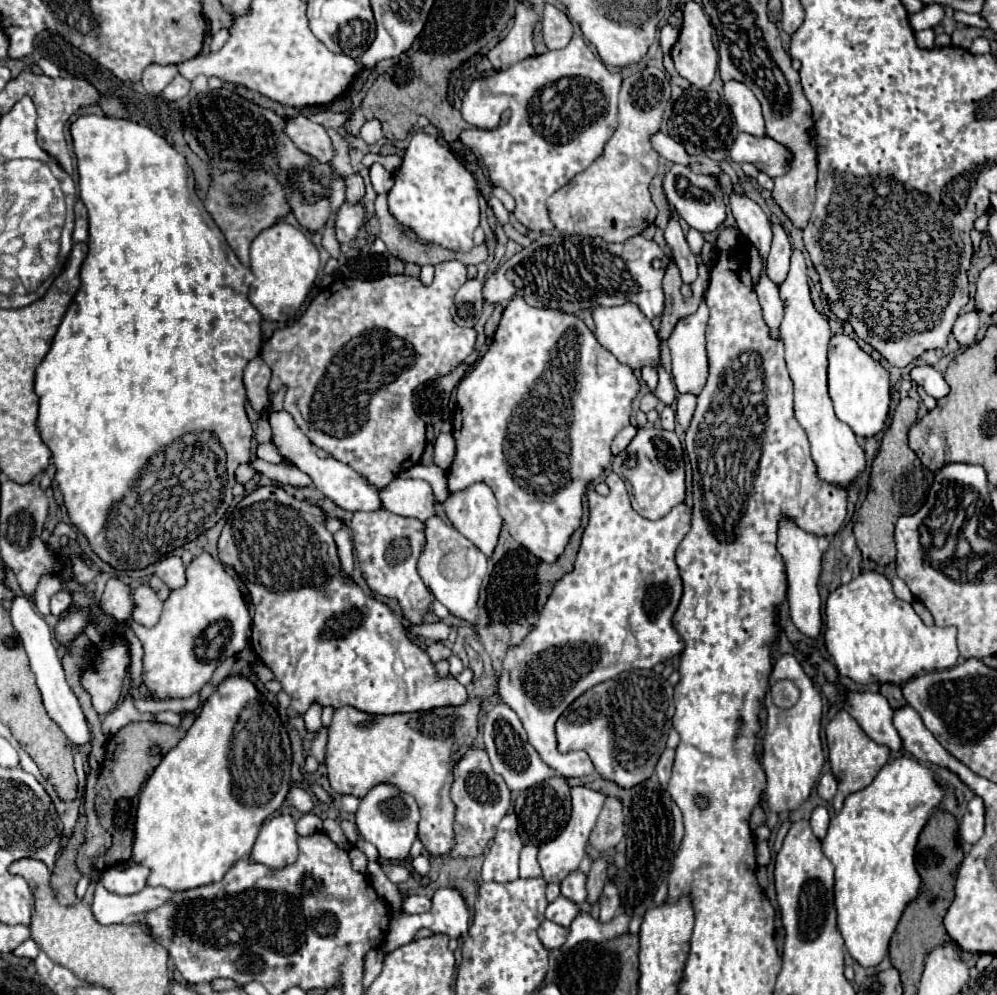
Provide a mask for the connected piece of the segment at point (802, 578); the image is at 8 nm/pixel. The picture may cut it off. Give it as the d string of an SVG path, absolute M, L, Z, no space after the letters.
M783 519L781 527L779 527L777 549L787 567L787 579L789 579L787 601L789 601L789 609L791 609L791 619L799 631L803 631L805 635L815 639L821 629L821 599L817 593L817 579L819 579L819 571L821 571L821 551L817 547L817 537L795 527L795 523Z

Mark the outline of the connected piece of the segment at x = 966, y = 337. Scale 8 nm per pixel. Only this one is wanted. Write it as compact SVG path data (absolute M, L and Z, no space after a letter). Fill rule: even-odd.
M971 311L967 315L959 315L955 325L953 325L953 337L955 341L965 347L965 345L973 345L975 343L975 335L979 329L979 313Z

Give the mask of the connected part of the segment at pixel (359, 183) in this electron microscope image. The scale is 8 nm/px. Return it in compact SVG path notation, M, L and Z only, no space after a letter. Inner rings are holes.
M349 175L347 177L347 201L361 201L365 193L365 185L363 185L363 179L361 175Z

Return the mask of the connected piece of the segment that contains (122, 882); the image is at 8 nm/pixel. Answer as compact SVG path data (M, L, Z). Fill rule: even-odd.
M129 865L127 869L109 867L103 871L101 883L105 889L109 889L113 893L133 895L133 893L139 893L147 885L149 873L151 873L151 869L147 869L143 865Z

